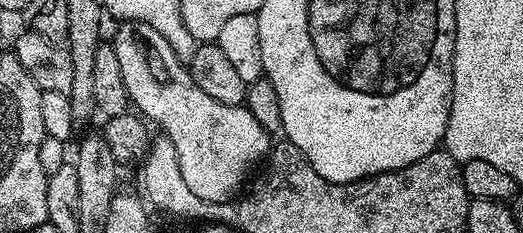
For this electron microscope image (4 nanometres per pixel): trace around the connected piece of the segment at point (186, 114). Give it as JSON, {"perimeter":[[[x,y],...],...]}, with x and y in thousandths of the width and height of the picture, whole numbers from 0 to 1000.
{"perimeter":[[[249,86],[228,107],[218,202],[226,232],[226,266],[233,283],[233,352],[241,352],[247,433],[258,476],[277,519],[298,528],[304,562],[333,609],[333,644],[340,661],[340,712],[348,730],[348,764],[356,764],[356,798],[403,876],[434,876],[444,837],[459,807],[459,785],[474,755],[474,734],[495,708],[516,648],[516,571],[501,541],[470,455],[449,446],[432,455],[424,438],[409,438],[402,403],[379,386],[371,335],[358,288],[333,232],[325,180],[294,129],[294,112],[279,112],[279,94]]]}

